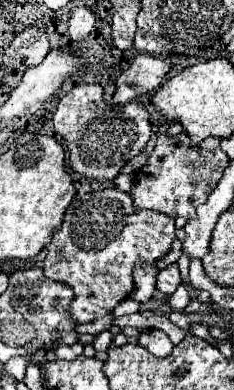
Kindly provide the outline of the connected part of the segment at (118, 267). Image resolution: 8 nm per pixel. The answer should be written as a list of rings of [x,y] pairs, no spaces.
[[[118,188],[88,192],[72,200],[62,226],[54,230],[52,242],[46,246],[44,274],[74,290],[70,314],[78,324],[98,320],[130,296],[138,260],[154,266],[170,252],[176,240],[174,230],[172,216],[156,210],[134,210],[130,194]]]

